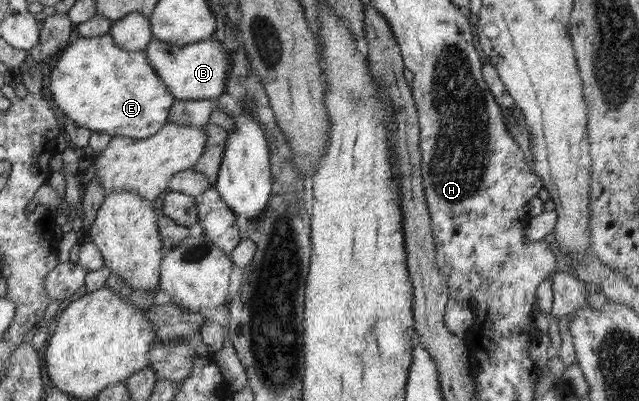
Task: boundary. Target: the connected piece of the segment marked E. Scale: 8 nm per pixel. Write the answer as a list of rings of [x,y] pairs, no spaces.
[[[110,33],[92,38],[75,36],[51,61],[52,71],[48,77],[50,79],[48,91],[52,92],[52,100],[56,100],[55,104],[59,107],[60,113],[71,119],[78,127],[91,132],[107,133],[113,138],[151,138],[167,125],[170,109],[176,99],[150,63],[151,57],[148,57],[146,51],[124,51],[112,40]]]

